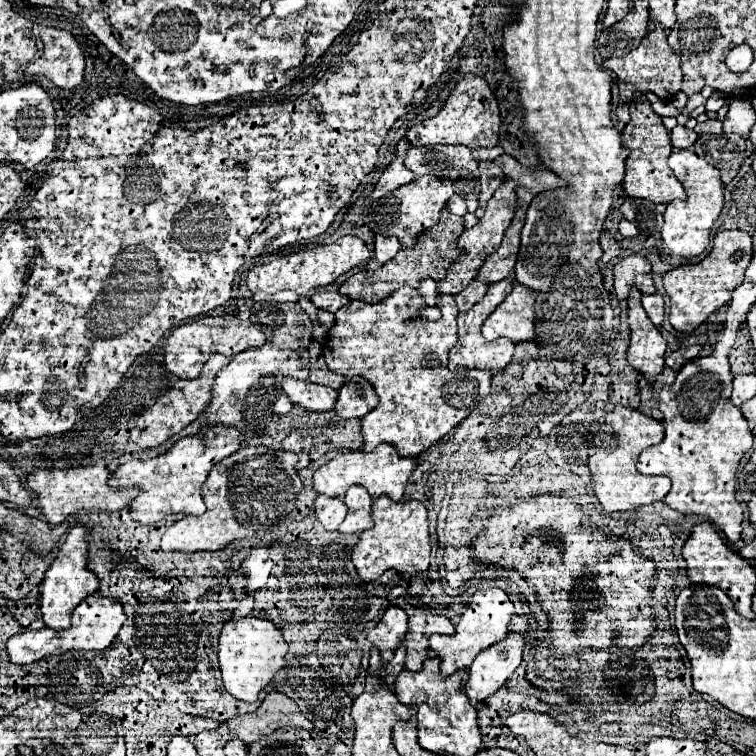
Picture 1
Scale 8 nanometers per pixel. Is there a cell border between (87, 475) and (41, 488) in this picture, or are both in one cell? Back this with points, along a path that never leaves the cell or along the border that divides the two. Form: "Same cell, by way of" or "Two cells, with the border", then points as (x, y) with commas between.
Same cell, by way of (61, 485)

